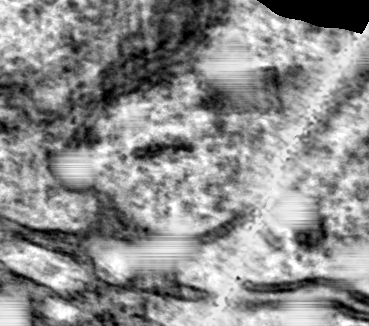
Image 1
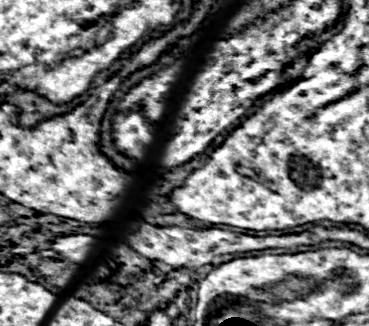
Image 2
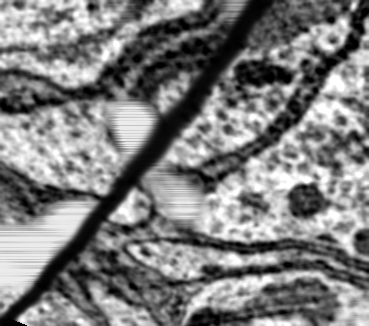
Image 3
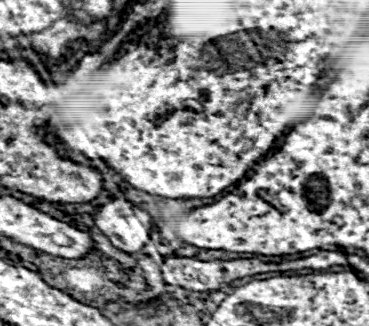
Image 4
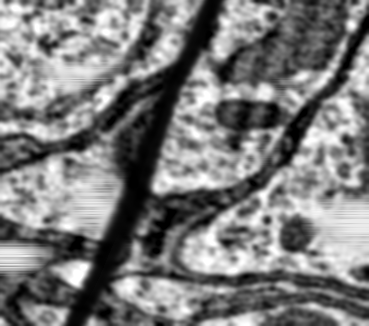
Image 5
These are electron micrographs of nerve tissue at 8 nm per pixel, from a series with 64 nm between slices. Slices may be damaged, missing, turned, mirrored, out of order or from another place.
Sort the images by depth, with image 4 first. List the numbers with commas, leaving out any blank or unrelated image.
4, 1, 2, 3, 5

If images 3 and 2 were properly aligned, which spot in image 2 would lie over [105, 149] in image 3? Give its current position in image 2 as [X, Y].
[115, 170]

